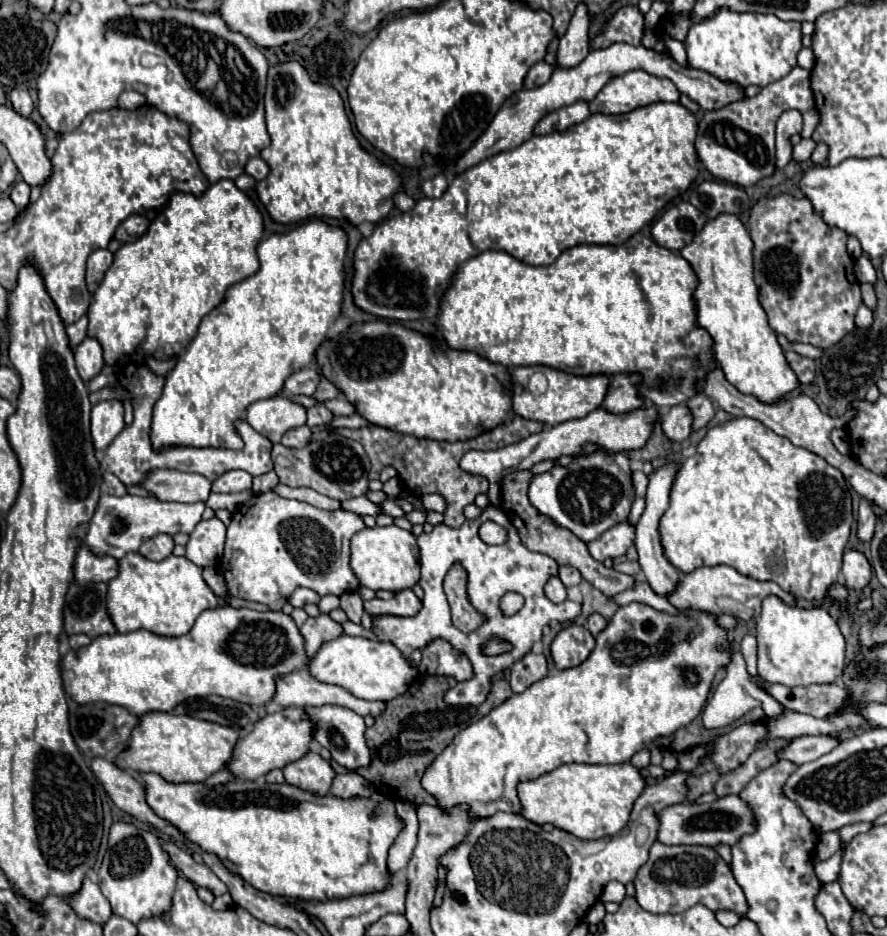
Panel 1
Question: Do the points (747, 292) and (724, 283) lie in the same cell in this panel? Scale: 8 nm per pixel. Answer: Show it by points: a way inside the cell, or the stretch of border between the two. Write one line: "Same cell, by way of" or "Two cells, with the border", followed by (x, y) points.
Same cell, by way of (742, 279)

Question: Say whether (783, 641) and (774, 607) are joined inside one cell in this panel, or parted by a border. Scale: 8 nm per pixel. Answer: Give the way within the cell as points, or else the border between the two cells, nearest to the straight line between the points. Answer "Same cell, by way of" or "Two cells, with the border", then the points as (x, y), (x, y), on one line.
Same cell, by way of (788, 624)

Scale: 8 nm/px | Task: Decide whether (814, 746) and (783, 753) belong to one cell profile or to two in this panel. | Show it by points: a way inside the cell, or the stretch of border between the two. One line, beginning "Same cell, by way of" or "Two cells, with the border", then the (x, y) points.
Same cell, by way of (810, 744)

